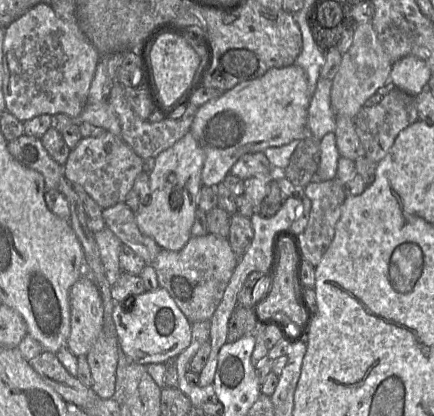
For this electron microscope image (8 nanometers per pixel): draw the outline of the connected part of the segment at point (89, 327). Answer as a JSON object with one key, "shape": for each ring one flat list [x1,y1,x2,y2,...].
{"shape":[[82,276,70,289,70,334,67,339,68,350,75,355,86,356,103,330,103,306,100,292,86,276]]}

